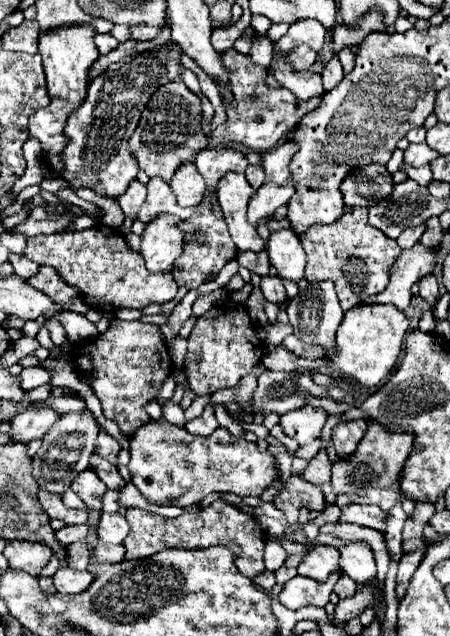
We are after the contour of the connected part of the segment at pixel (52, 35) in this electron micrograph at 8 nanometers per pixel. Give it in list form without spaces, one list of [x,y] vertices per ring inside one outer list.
[[[69,24],[69,26],[53,28],[39,36],[39,54],[43,56],[43,68],[47,76],[47,90],[51,96],[51,104],[29,118],[27,130],[29,136],[37,138],[43,144],[43,154],[57,174],[61,174],[63,170],[59,152],[63,152],[63,144],[67,144],[67,138],[63,136],[67,116],[83,102],[89,84],[91,64],[95,62],[95,58],[99,58],[99,52],[93,42],[95,34],[97,30],[91,24]]]

